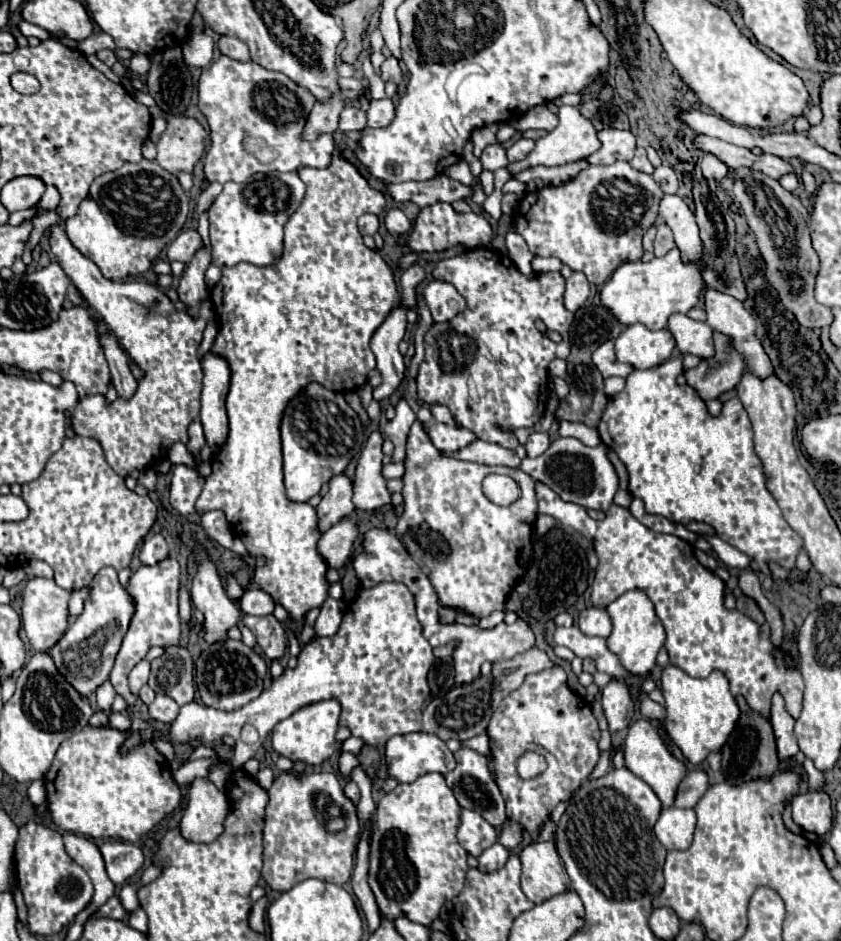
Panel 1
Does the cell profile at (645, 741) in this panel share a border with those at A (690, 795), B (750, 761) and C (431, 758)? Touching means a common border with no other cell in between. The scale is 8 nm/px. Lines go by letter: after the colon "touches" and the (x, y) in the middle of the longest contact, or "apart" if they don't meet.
A: touches (678, 788)
B: apart
C: apart

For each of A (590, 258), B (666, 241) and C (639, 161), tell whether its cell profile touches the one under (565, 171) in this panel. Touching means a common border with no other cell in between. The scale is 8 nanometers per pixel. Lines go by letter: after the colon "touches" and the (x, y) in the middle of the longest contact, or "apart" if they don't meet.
A: touches (569, 179)
B: apart
C: apart

